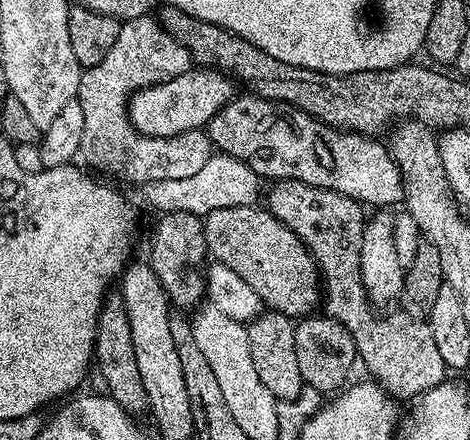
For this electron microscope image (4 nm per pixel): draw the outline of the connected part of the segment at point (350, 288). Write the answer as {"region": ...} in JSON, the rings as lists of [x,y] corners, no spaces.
{"region":[[[284,180],[273,186],[276,187],[268,194],[266,209],[289,226],[312,251],[322,275],[323,313],[338,319],[351,332],[359,361],[372,373],[369,374],[371,381],[396,400],[419,399],[421,394],[445,381],[446,367],[427,321],[409,314],[404,308],[393,309],[388,312],[393,314],[385,318],[372,318],[374,310],[364,292],[360,271],[365,207],[342,192],[305,182]]]}

